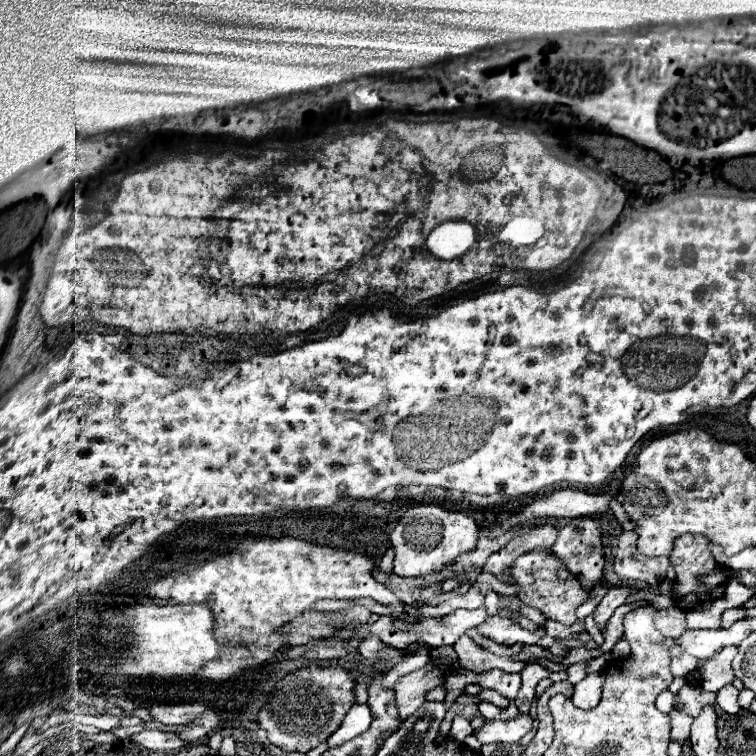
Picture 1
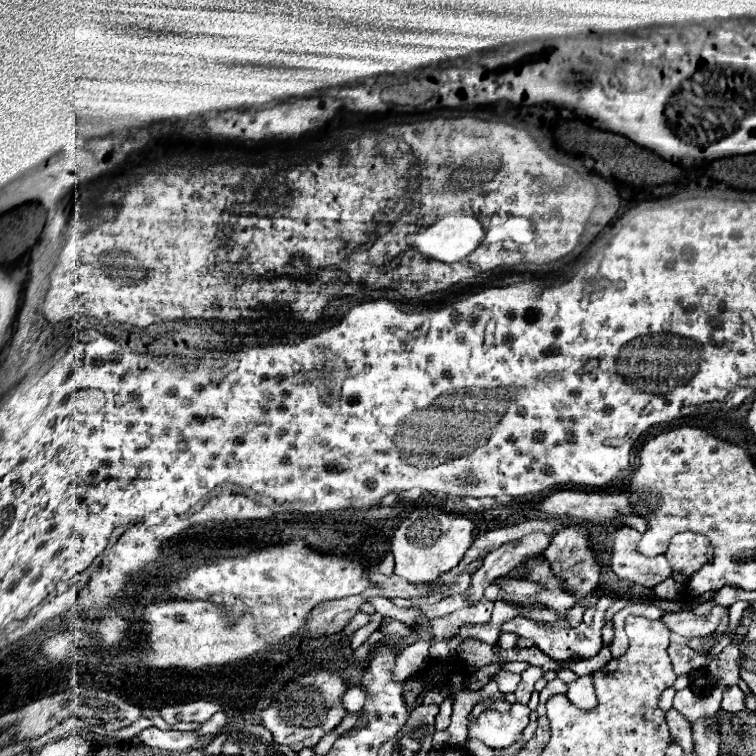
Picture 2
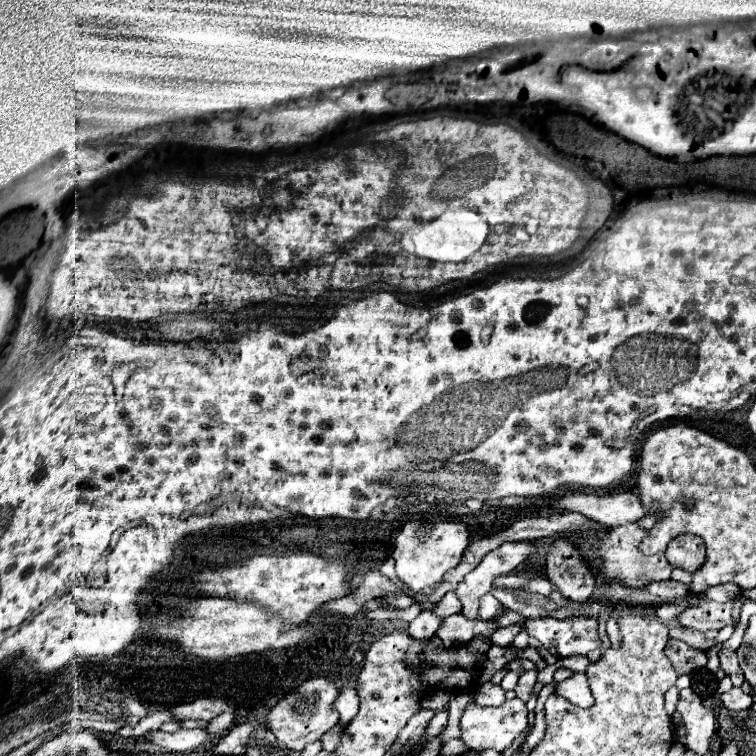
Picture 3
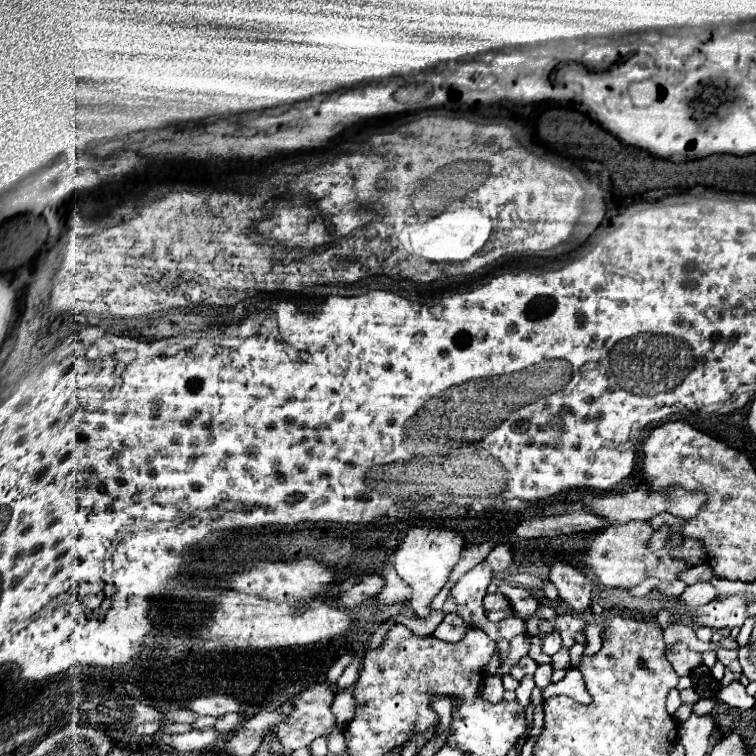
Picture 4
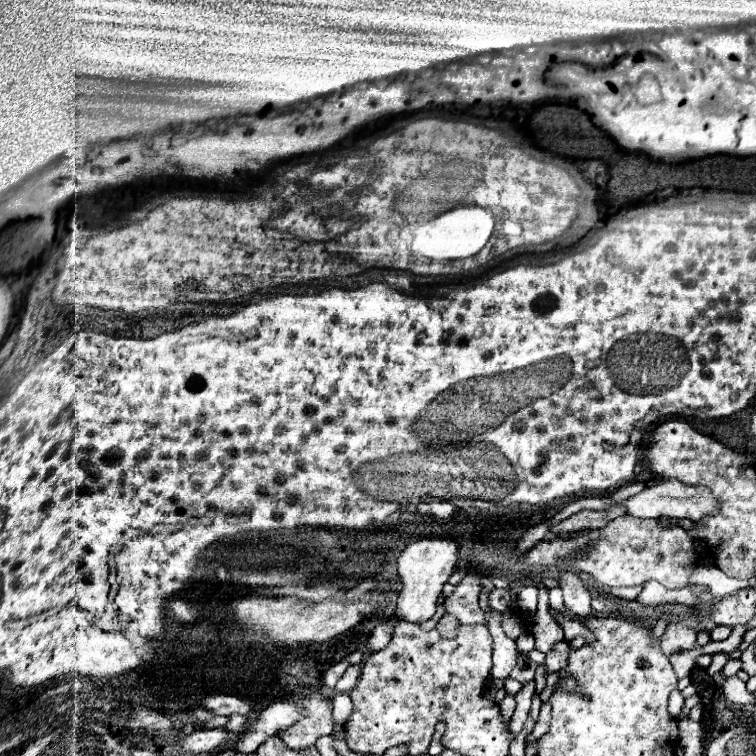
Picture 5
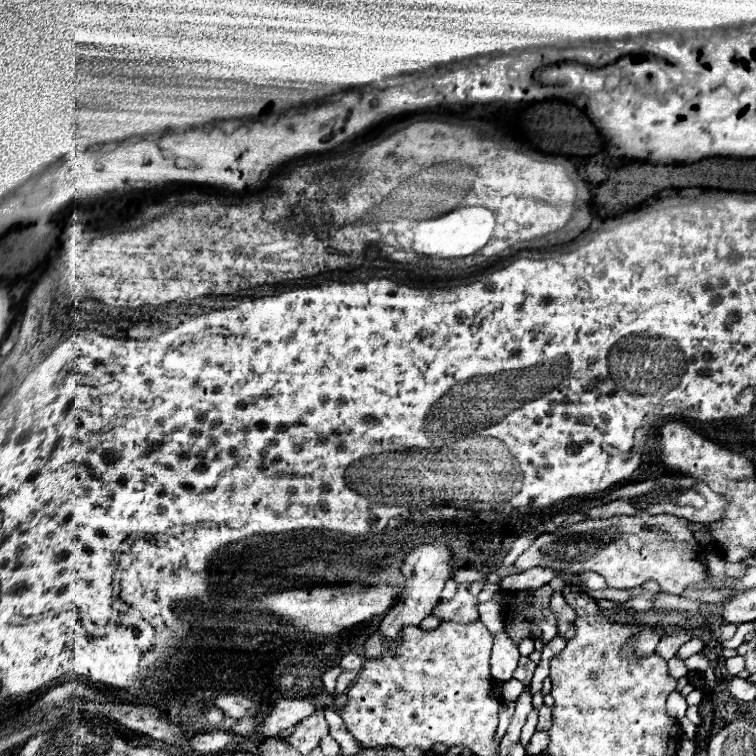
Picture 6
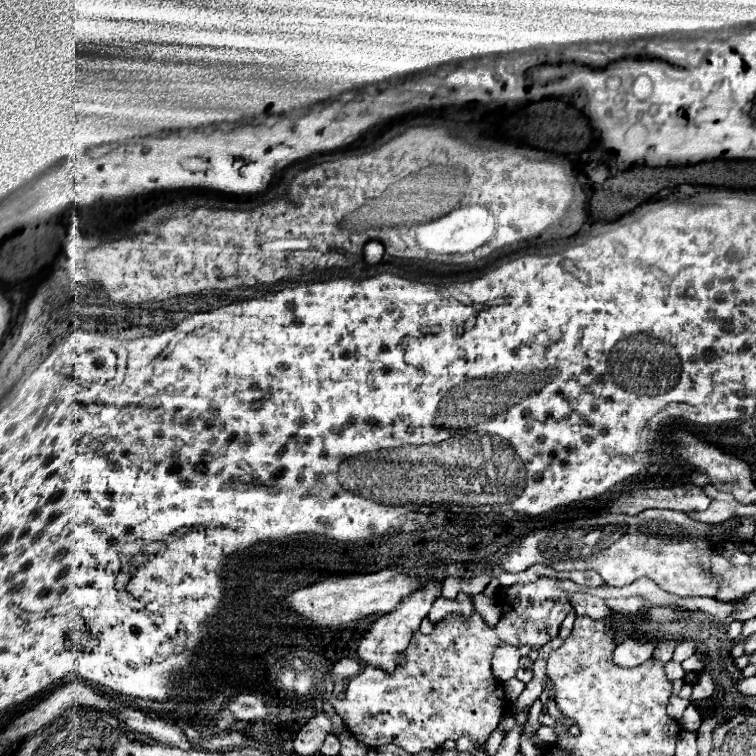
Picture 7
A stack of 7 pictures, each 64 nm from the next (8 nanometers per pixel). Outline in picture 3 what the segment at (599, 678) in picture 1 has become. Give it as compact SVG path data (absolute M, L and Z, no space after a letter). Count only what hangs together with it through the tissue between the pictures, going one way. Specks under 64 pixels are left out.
M574 672L568 680L558 682L556 694L568 698L572 704L576 704L580 708L590 708L594 704L594 698L592 698L592 692L588 688L584 672Z

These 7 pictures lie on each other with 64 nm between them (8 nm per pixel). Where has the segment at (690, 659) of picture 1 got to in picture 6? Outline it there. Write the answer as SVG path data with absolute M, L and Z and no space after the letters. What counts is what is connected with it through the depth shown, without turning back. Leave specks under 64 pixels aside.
M672 658L672 660L668 660L668 670L670 670L670 676L672 678L682 678L682 676L686 676L686 666L684 666L684 662L680 660L680 658Z

